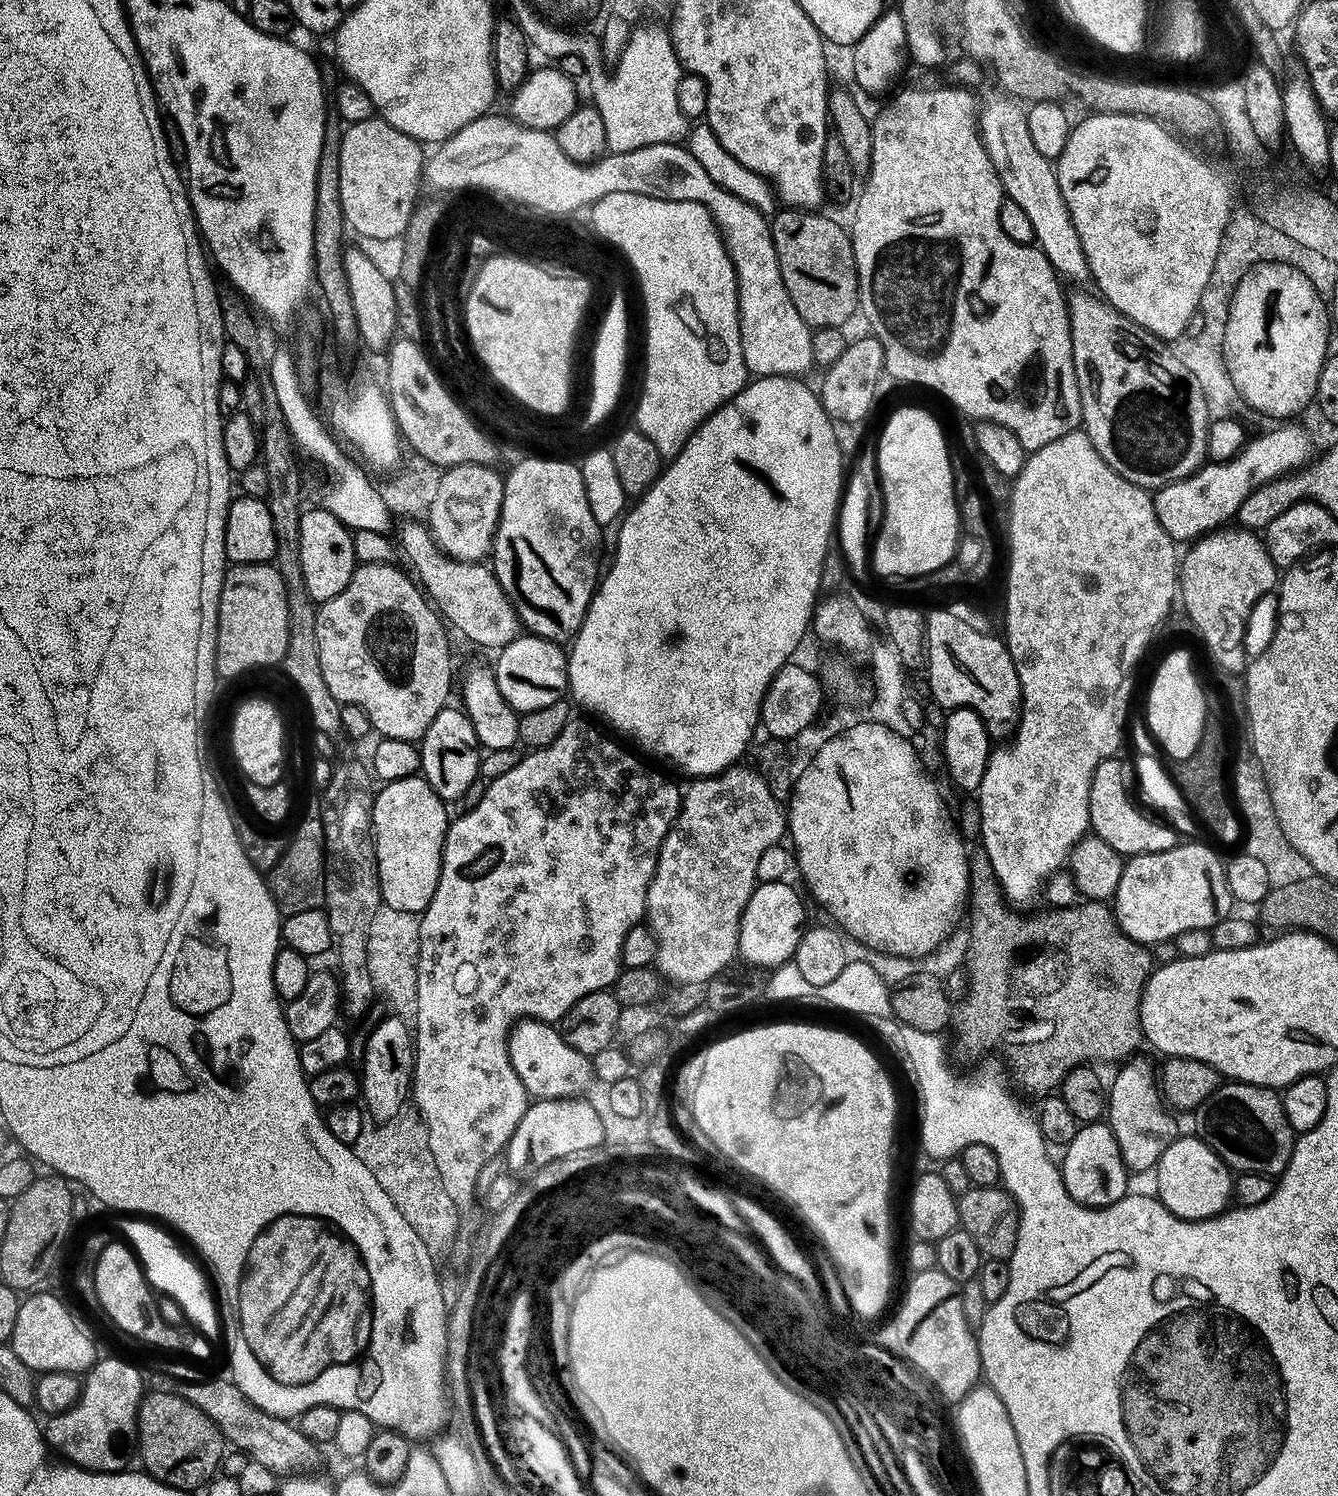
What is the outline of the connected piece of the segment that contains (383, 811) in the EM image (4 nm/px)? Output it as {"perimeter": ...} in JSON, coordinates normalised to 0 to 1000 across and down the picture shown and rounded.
{"perimeter":[[[316,518],[297,520],[297,523],[287,524],[280,530],[278,535],[278,558],[281,568],[281,581],[284,585],[284,601],[294,608],[316,610],[317,607],[324,600],[324,595],[329,586],[329,574],[332,568],[332,558],[335,556],[336,545],[333,535],[320,524]]]}

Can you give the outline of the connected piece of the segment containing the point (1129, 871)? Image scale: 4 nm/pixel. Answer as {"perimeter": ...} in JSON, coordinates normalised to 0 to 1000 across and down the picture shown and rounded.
{"perimeter":[[[882,563],[871,570],[857,570],[845,573],[840,578],[833,600],[835,618],[845,627],[856,632],[867,631],[869,628],[878,629],[879,626],[884,622],[906,621],[910,616],[916,615],[922,606],[921,596],[918,594],[918,588],[915,584],[916,580],[916,576],[909,573],[908,568],[900,564]]]}

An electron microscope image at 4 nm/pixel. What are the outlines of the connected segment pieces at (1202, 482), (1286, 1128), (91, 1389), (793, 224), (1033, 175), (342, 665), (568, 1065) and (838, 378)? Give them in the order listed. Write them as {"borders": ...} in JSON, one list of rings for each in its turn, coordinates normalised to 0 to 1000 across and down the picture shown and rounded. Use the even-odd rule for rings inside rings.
{"borders":[[[[960,282],[951,285],[948,289],[932,295],[920,307],[903,309],[891,318],[876,322],[860,330],[862,344],[868,349],[868,354],[880,362],[893,362],[917,351],[931,333],[940,325],[948,324],[957,318],[963,318],[977,311],[981,307],[981,291],[969,282]]],[[[915,723],[901,737],[893,741],[897,761],[915,775],[922,784],[939,783],[944,786],[956,787],[961,782],[970,759],[961,750],[961,742],[956,729],[939,725]]],[[[81,906],[78,909],[78,907],[72,908],[62,920],[60,933],[55,937],[55,940],[52,940],[49,944],[37,946],[34,949],[36,950],[32,950],[33,965],[46,977],[58,979],[59,981],[64,981],[66,984],[92,984],[98,979],[96,978],[98,977],[99,973],[100,976],[100,971],[103,968],[102,949],[105,936],[108,932],[108,920],[108,922],[105,920],[105,917],[100,912],[95,912],[87,906]]],[[[583,140],[576,145],[578,167],[581,170],[581,178],[584,180],[584,189],[590,194],[590,202],[596,205],[596,210],[605,219],[626,219],[633,217],[637,211],[641,211],[643,202],[643,189],[638,175],[637,158],[635,153],[619,144],[612,144],[610,140]]],[[[744,60],[739,63],[731,72],[732,93],[743,108],[743,112],[750,125],[753,133],[761,135],[773,150],[774,162],[782,170],[782,172],[789,179],[796,188],[813,187],[813,173],[809,167],[806,154],[800,146],[800,140],[794,132],[791,124],[787,108],[776,102],[768,84],[768,76],[757,65],[750,61]]],[[[275,384],[278,394],[277,397],[281,397],[286,400],[284,404],[287,404],[283,409],[248,409],[242,404],[238,404],[236,407],[236,426],[238,426],[238,440],[241,443],[241,453],[244,453],[244,459],[247,459],[247,464],[250,464],[252,469],[256,471],[264,471],[271,472],[277,480],[279,487],[285,493],[291,492],[291,493],[300,493],[301,495],[313,495],[318,491],[321,483],[336,470],[335,465],[339,463],[339,452],[338,455],[338,436],[335,434],[335,425],[332,423],[333,420],[333,415],[330,414],[329,409],[321,403],[319,398],[312,392],[312,388],[307,384],[301,385],[297,388],[297,390],[288,390],[287,384]]],[[[388,682],[380,691],[380,704],[381,710],[390,721],[390,726],[395,733],[401,735],[420,735],[422,733],[433,733],[433,730],[440,727],[444,722],[443,709],[425,697],[418,686],[409,682]]],[[[646,223],[643,227],[638,227],[632,231],[632,234],[629,234],[629,239],[626,239],[626,242],[623,242],[623,245],[620,245],[615,249],[616,255],[611,257],[614,271],[623,281],[629,284],[645,284],[645,281],[652,275],[652,269],[655,269],[654,261],[658,251],[661,249],[659,229],[656,229],[651,223]]]]}

